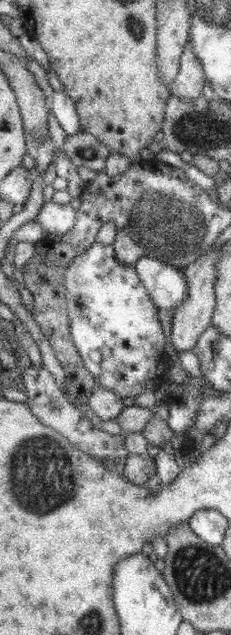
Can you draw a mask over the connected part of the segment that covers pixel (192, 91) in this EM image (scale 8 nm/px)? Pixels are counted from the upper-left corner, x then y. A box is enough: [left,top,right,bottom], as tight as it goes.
[171,42,205,101]

